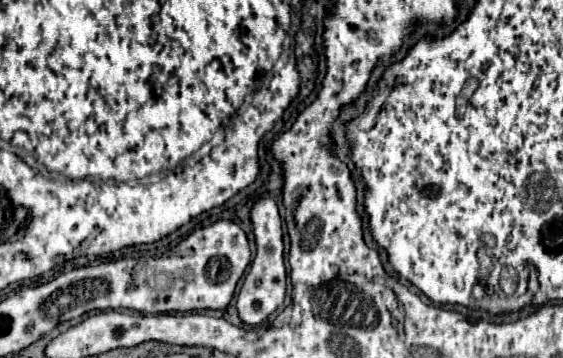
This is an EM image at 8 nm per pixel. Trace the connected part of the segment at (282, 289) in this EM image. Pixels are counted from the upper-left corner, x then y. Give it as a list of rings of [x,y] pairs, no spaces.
[[[260,197],[250,211],[250,221],[256,237],[256,257],[252,261],[250,273],[246,275],[242,289],[238,293],[238,315],[246,325],[262,323],[270,313],[274,313],[286,295],[286,267],[284,267],[284,243],[282,243],[282,219],[272,197]]]

